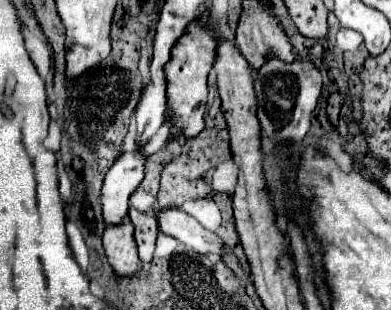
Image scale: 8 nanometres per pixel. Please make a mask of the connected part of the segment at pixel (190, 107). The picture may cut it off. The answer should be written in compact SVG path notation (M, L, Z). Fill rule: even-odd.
M191 22L185 36L173 48L171 60L165 66L167 76L167 112L171 120L171 136L195 138L205 122L205 102L207 102L207 74L215 58L215 38L205 32L207 22Z

